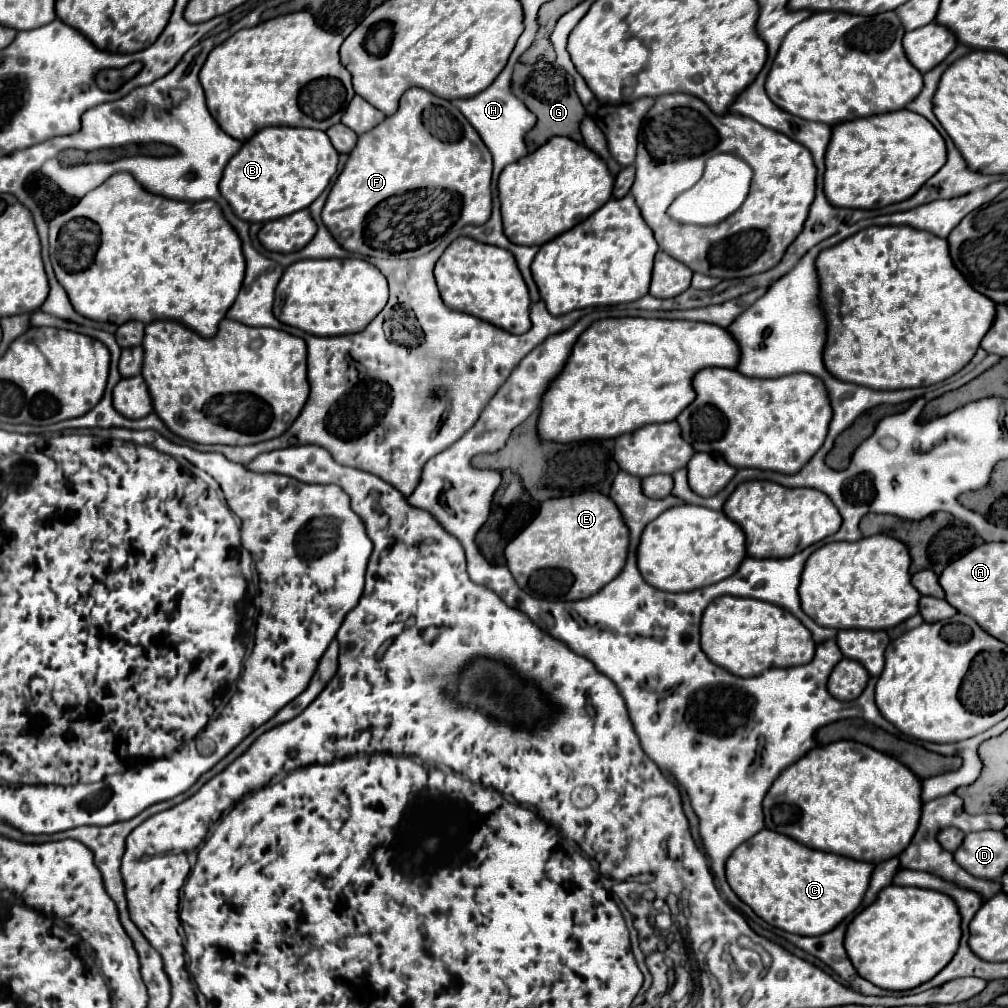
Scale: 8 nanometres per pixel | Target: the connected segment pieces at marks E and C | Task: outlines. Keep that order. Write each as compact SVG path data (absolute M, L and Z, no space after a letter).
M580 492L542 502L538 516L506 546L506 564L518 586L544 600L582 600L614 580L628 558L630 530L614 504L600 492Z
M760 830L740 844L726 862L728 884L768 924L800 936L820 936L836 928L862 902L874 864L810 848L774 830Z

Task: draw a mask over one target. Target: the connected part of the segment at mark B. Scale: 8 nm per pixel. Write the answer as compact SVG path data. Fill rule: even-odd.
M266 126L258 130L252 138L248 138L240 152L232 156L232 160L224 168L224 176L220 180L220 192L230 202L234 214L246 222L270 222L302 208L308 208L330 184L330 178L336 174L338 152L332 146L330 138L322 130L310 128L292 128L292 126Z

